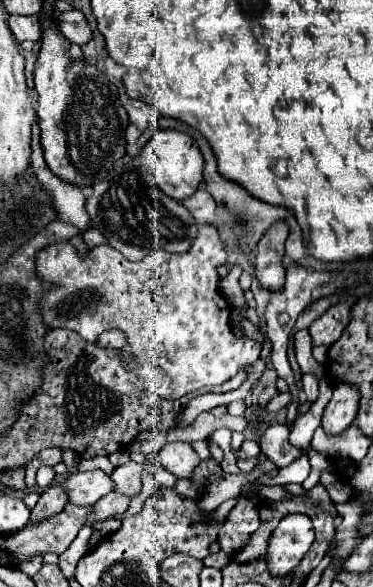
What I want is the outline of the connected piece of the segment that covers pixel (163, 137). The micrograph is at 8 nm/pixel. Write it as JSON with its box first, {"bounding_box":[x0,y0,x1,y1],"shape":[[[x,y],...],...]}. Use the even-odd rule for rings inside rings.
{"bounding_box":[142,129,204,201],"shape":[[[156,129],[156,133],[150,137],[146,147],[142,149],[144,163],[152,169],[160,191],[170,195],[176,201],[188,199],[202,183],[202,171],[204,171],[204,157],[196,145],[196,141],[176,129]]]}

